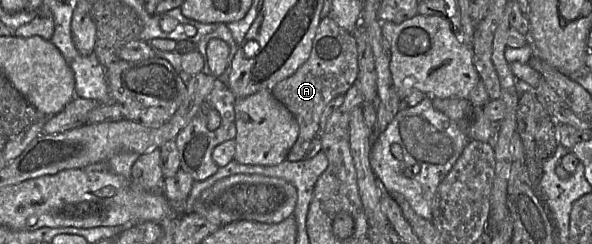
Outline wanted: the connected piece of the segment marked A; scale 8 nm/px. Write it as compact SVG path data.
M329 16L321 18L308 60L290 77L272 88L273 96L295 117L299 135L287 155L289 161L299 161L317 133L320 116L325 106L339 95L344 95L358 76L358 51L353 34L342 29Z

